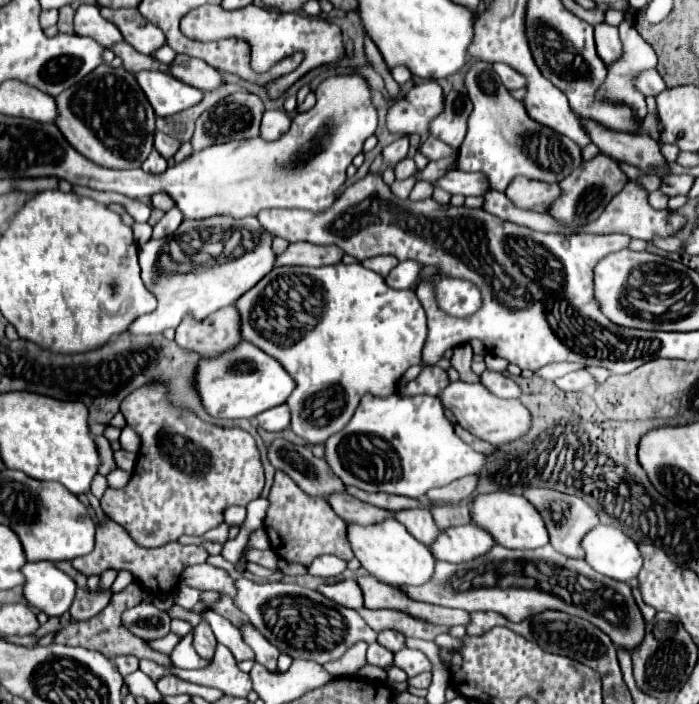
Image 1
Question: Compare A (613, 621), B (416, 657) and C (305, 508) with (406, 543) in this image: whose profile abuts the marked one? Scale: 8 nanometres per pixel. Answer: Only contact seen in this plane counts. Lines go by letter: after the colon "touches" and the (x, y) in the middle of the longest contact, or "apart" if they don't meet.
A: touches (420, 583)
B: apart
C: touches (347, 541)

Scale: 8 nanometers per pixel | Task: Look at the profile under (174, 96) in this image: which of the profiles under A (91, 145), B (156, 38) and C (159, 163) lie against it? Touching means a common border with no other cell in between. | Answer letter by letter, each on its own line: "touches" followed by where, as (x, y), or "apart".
A: touches (144, 94)
B: apart
C: apart

